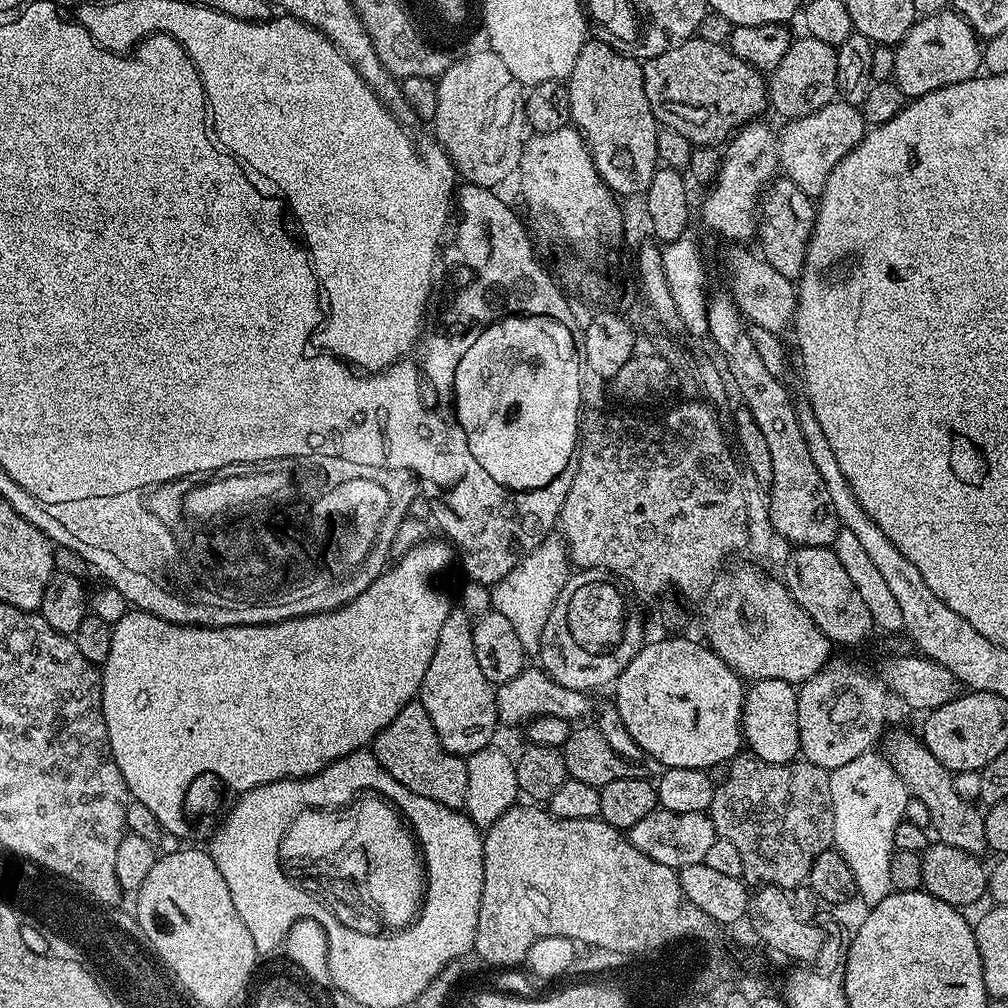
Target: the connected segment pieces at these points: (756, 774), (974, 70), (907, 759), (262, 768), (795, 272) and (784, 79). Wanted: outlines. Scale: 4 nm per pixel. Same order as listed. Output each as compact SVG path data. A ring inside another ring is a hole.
M741 754L727 765L724 781L714 790L710 815L719 839L731 842L742 854L743 879L752 886L768 885L793 890L807 881L818 854L829 851L834 840L834 810L830 794L829 769L797 758L790 764L762 762L762 758Z
M955 10L919 17L895 49L894 83L908 98L971 80L982 68L981 41L970 22Z
M889 731L883 737L882 755L888 760L890 766L897 772L898 778L902 780L909 793L915 799L926 802L926 810L930 810L930 828L936 831L935 839L942 844L958 847L960 850L968 851L975 854L983 854L989 851L986 842L986 826L984 825L984 817L981 809L976 809L977 805L962 797L954 790L954 782L952 781L953 773L948 771L946 766L942 766L942 762L938 762L938 758L934 758L934 754L930 754L930 750L926 750L923 739L919 735L911 736L908 732L892 732Z
M429 538L403 553L397 560L364 593L332 612L310 613L276 624L204 628L202 625L175 625L154 614L129 610L121 620L111 625L110 652L102 665L102 714L106 718L110 750L114 754L114 762L118 762L118 770L122 770L122 778L126 778L129 797L147 806L157 816L161 829L167 835L169 832L172 836L181 836L184 839L181 841L191 841L188 839L195 834L196 827L207 816L214 815L223 806L227 796L239 798L263 784L313 776L346 754L367 749L376 735L390 726L390 722L398 718L408 703L417 699L422 678L426 678L430 658L434 658L434 650L438 646L438 633L442 626L446 626L448 615L454 611L454 604L448 601L447 594L436 585L436 579L447 570L448 563L451 560L453 563L454 549L443 539Z
M787 178L773 180L763 193L762 211L758 216L758 252L788 280L795 281L804 265L804 255L816 225L816 209L813 197L798 190L796 183Z
M807 34L793 39L790 50L786 50L782 62L767 77L768 103L771 111L784 116L785 121L797 120L806 114L814 114L822 110L822 106L833 103L838 93L838 62L836 49L826 46L826 42L818 42L818 38Z

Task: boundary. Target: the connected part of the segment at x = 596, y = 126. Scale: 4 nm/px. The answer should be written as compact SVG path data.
M585 40L578 62L574 62L574 70L566 81L572 124L584 133L594 166L610 191L620 198L639 197L647 192L658 167L658 123L646 100L643 63L611 43L600 40Z

